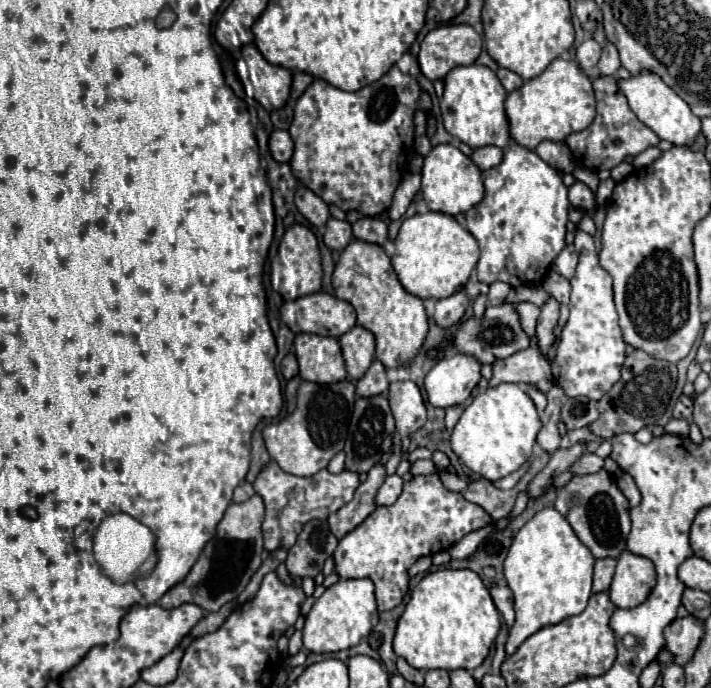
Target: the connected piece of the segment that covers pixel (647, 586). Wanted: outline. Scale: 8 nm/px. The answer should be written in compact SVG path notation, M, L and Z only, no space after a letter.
M624 550L618 556L616 574L610 586L610 600L618 608L634 608L642 604L656 586L656 570L652 560Z

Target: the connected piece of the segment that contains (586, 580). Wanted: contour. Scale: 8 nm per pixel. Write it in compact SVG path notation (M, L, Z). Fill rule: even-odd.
M548 506L530 518L516 532L504 560L504 578L514 594L516 610L516 622L510 628L506 642L506 656L512 656L536 630L580 614L592 594L592 572L592 552L576 538L566 518L554 506Z

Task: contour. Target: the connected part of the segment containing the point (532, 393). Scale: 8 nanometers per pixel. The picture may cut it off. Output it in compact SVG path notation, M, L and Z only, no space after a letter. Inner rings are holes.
M528 386L528 396L530 396L532 402L536 404L536 410L542 414L544 408L546 408L546 396L544 396L538 388L534 388L534 386Z

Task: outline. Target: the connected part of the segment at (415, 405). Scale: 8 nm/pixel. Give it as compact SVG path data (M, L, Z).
M406 380L406 382L390 382L388 402L392 408L392 414L396 418L396 434L394 434L394 446L392 456L386 462L386 474L392 476L396 472L398 462L402 460L402 438L414 434L420 430L426 422L426 404L420 394L420 388Z

